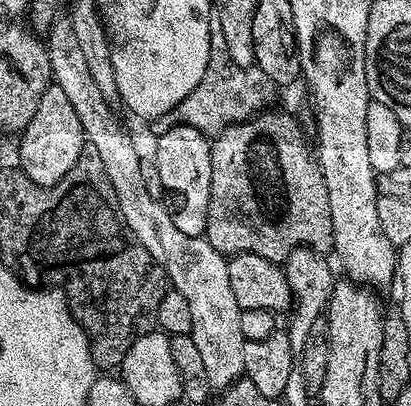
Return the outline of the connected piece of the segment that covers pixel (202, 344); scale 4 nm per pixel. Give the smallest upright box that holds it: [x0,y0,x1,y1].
[45,18,245,388]

